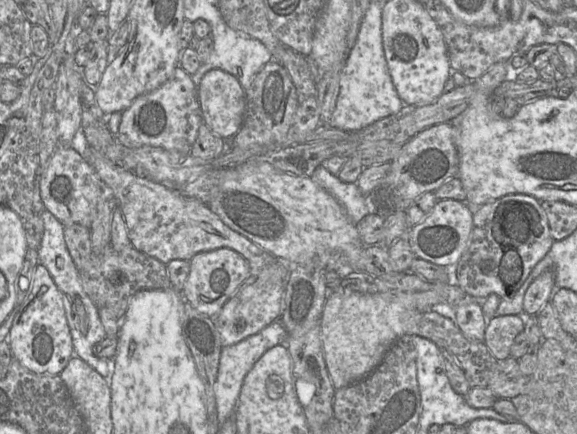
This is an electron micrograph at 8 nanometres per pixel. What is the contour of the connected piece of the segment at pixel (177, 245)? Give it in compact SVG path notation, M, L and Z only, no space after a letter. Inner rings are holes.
M93 148L87 150L87 161L99 178L113 191L126 224L130 244L138 251L164 264L171 260L187 260L199 252L218 248L236 251L247 261L251 275L258 275L277 259L245 236L228 227L207 204L188 197L177 186L160 184L137 176L132 171L111 162Z

